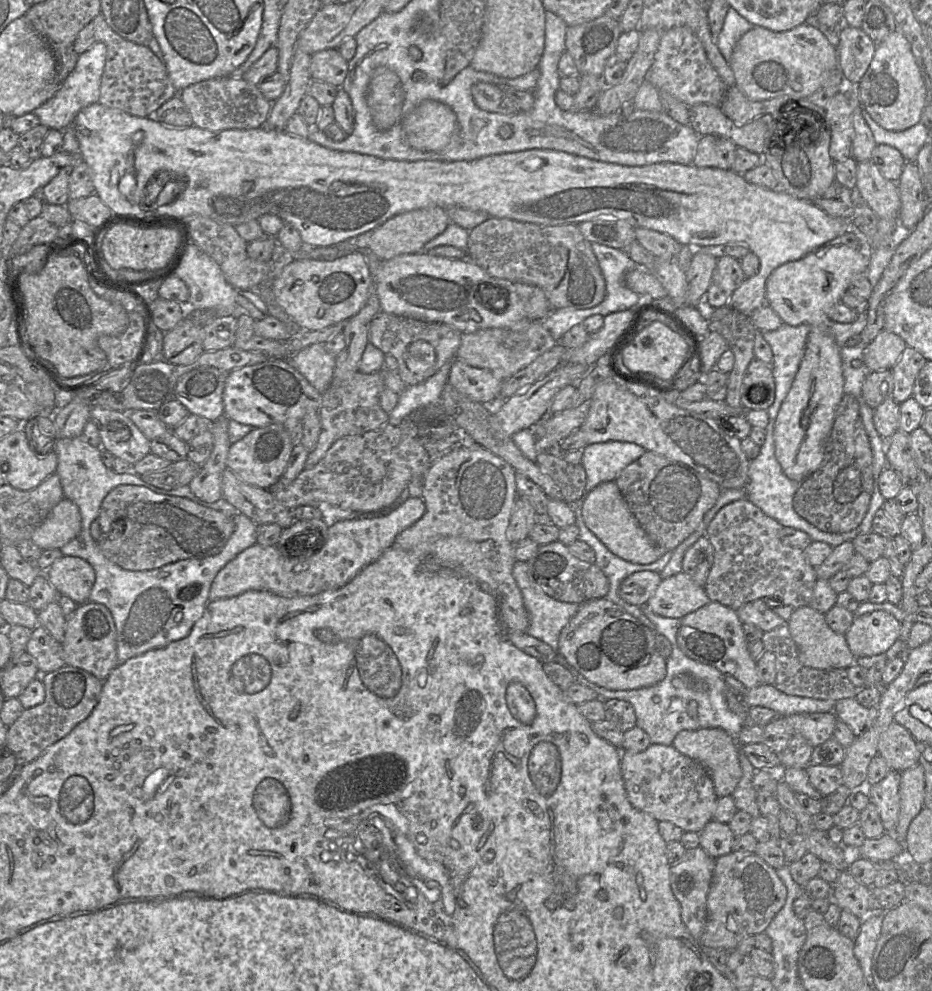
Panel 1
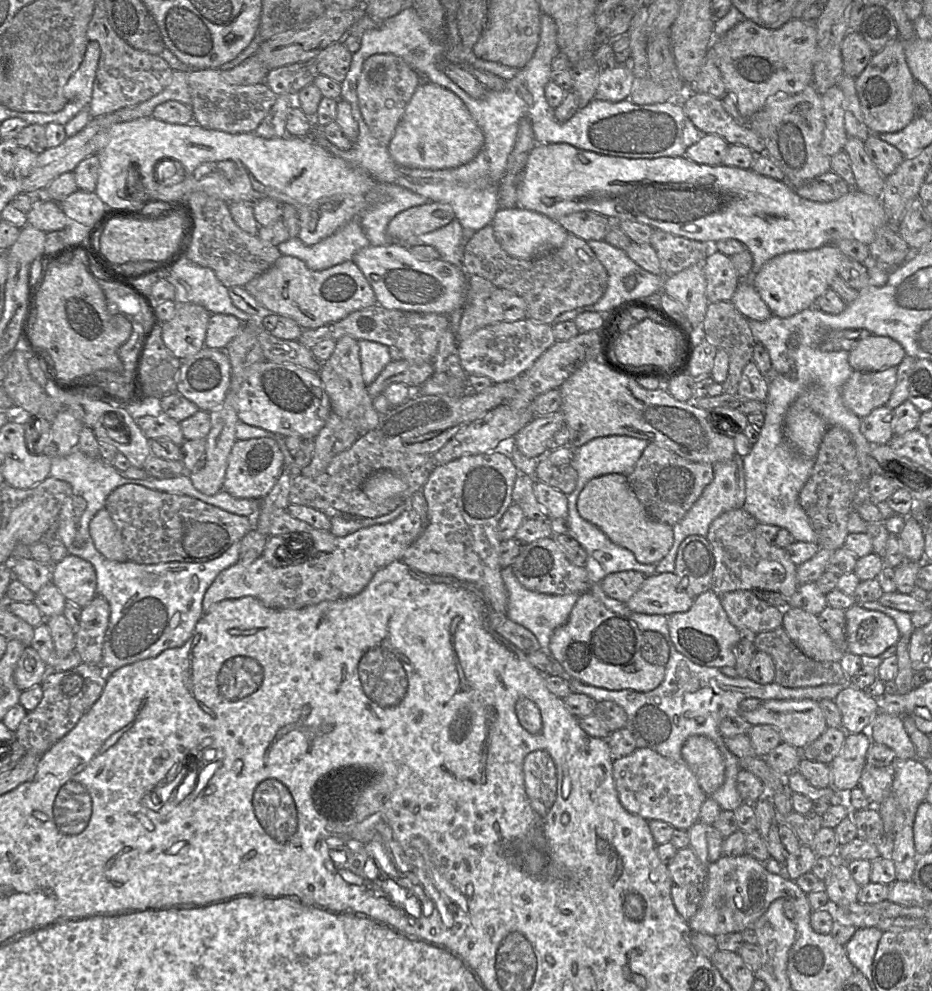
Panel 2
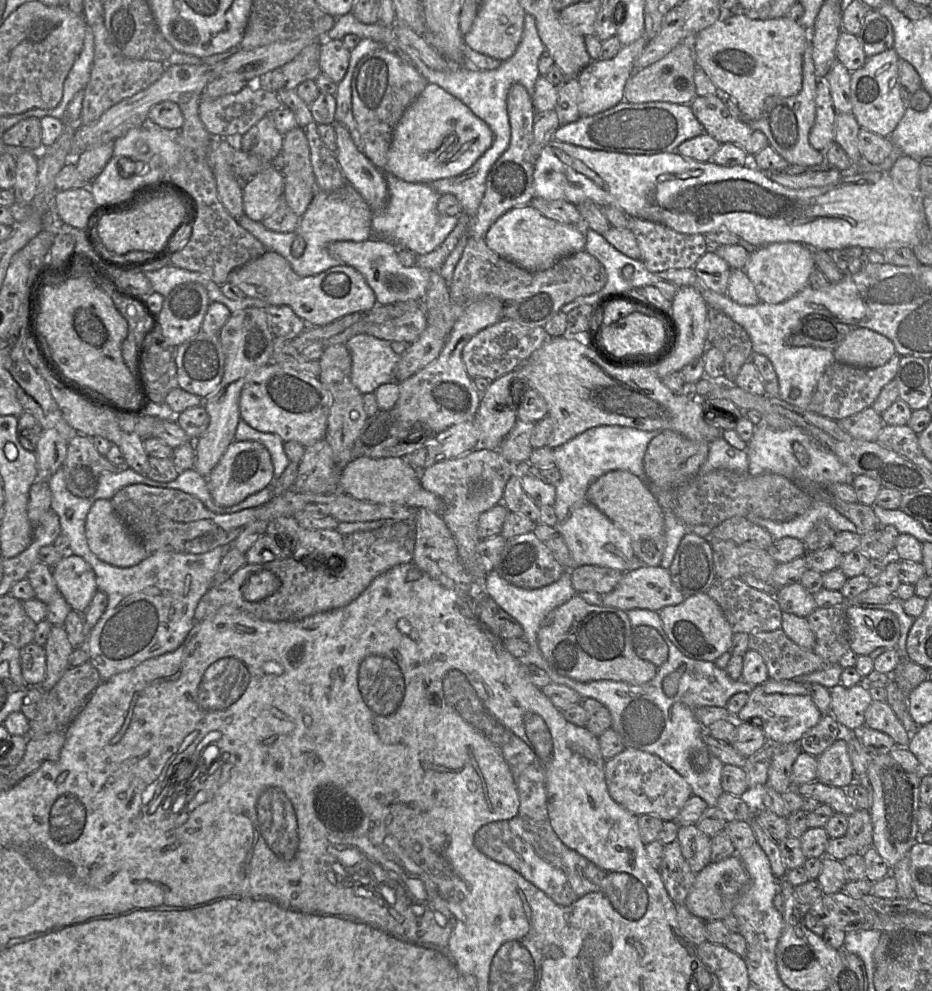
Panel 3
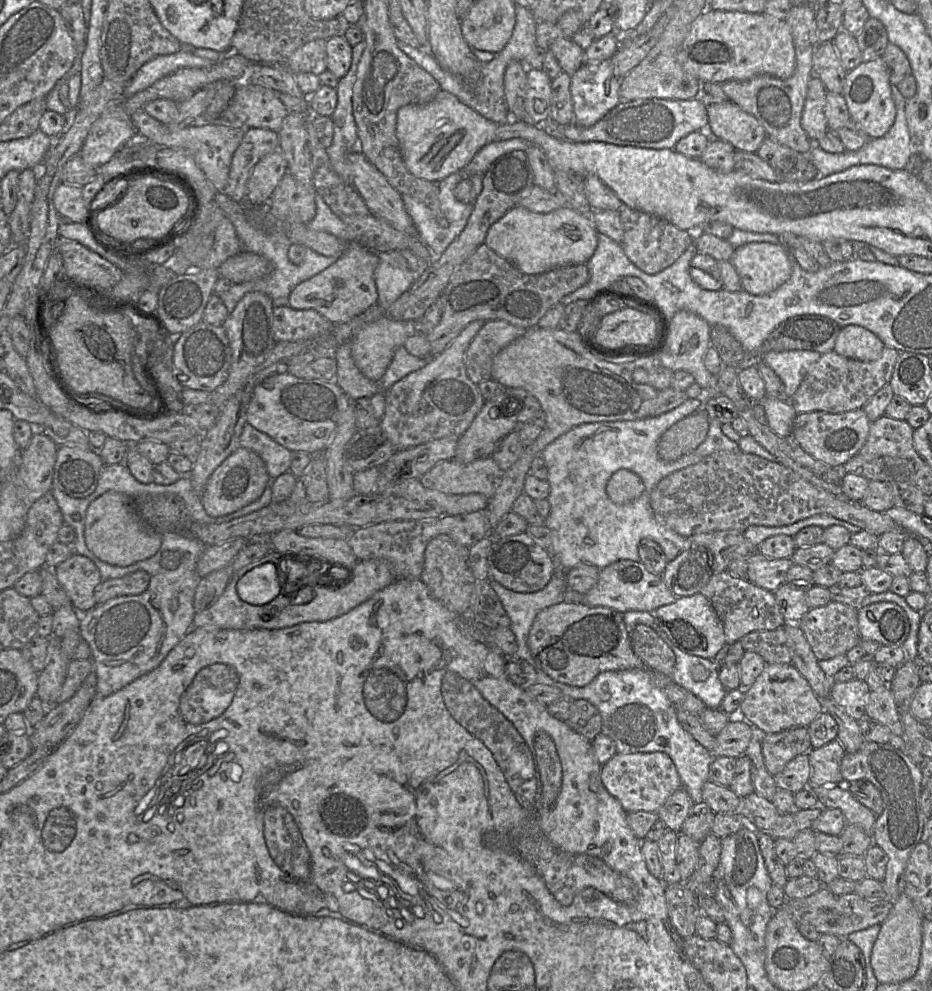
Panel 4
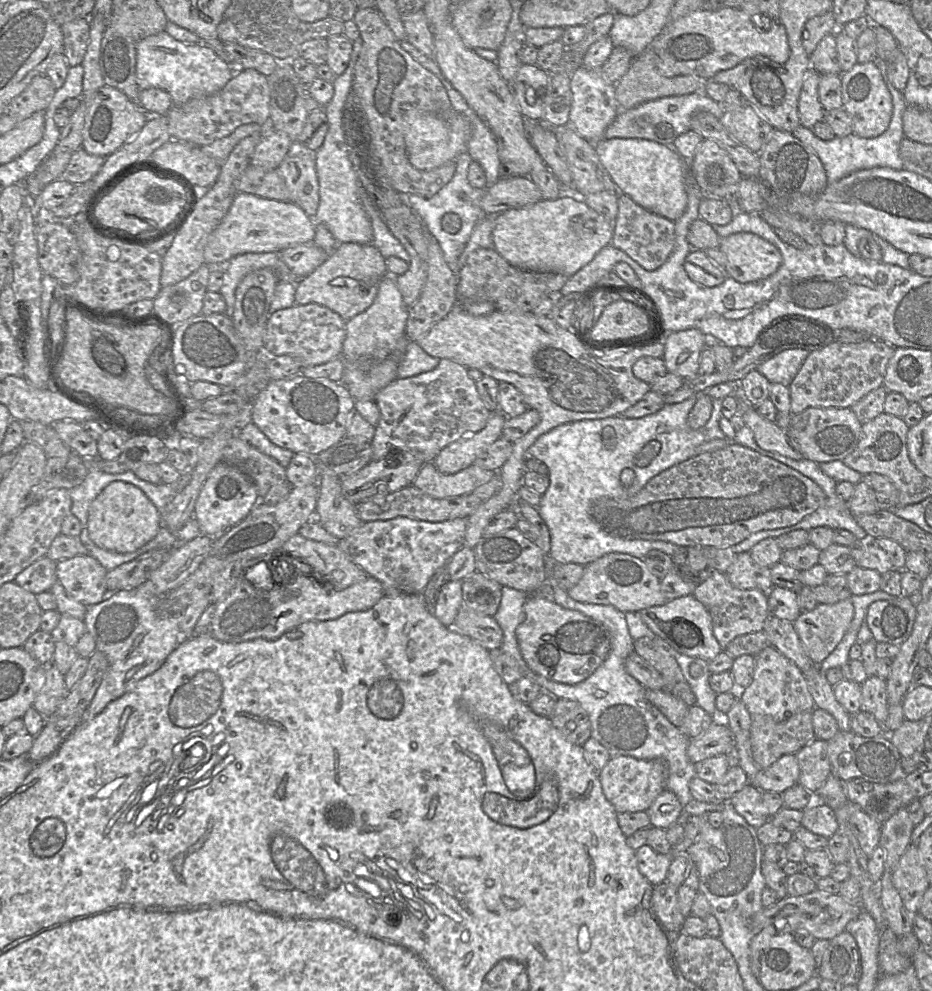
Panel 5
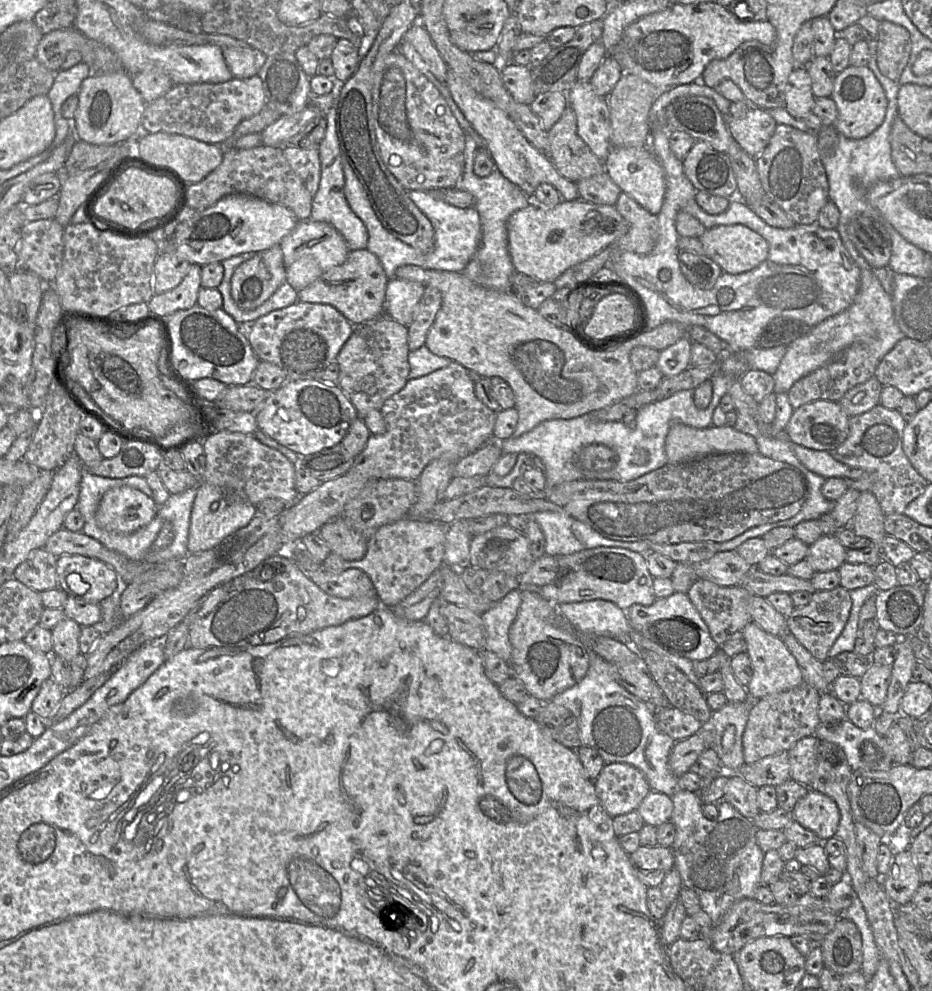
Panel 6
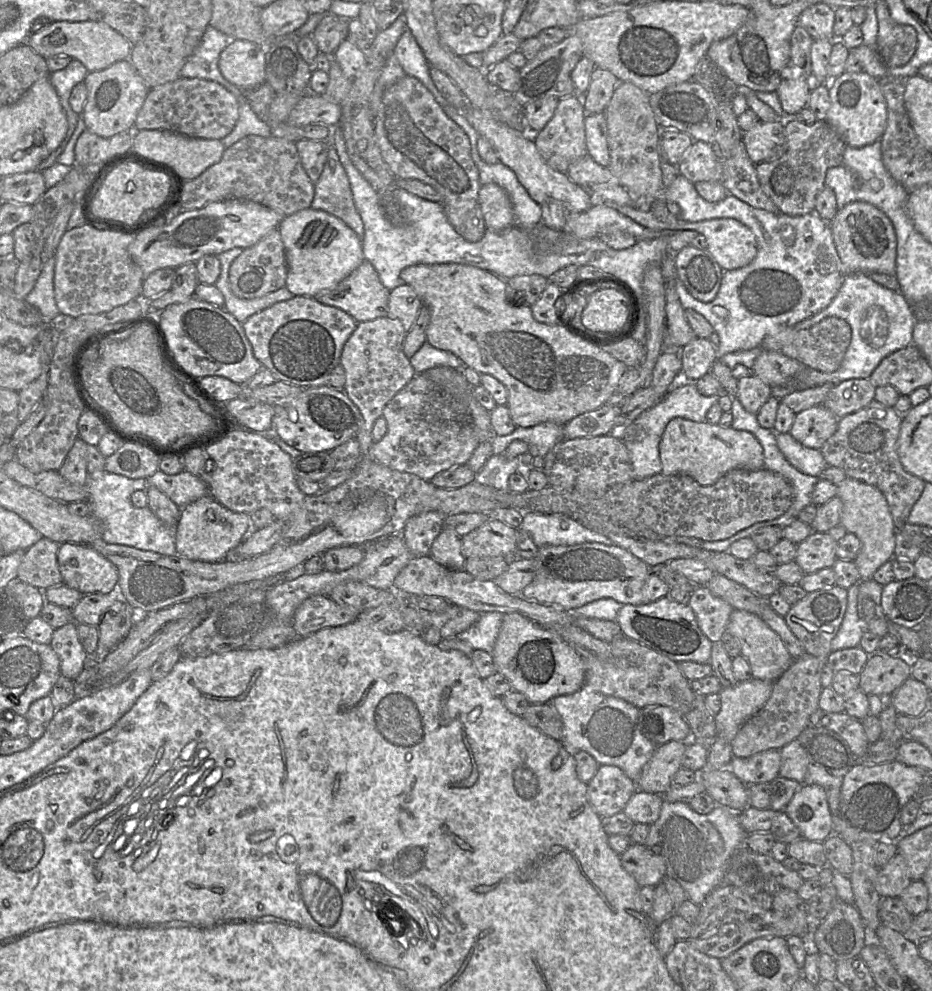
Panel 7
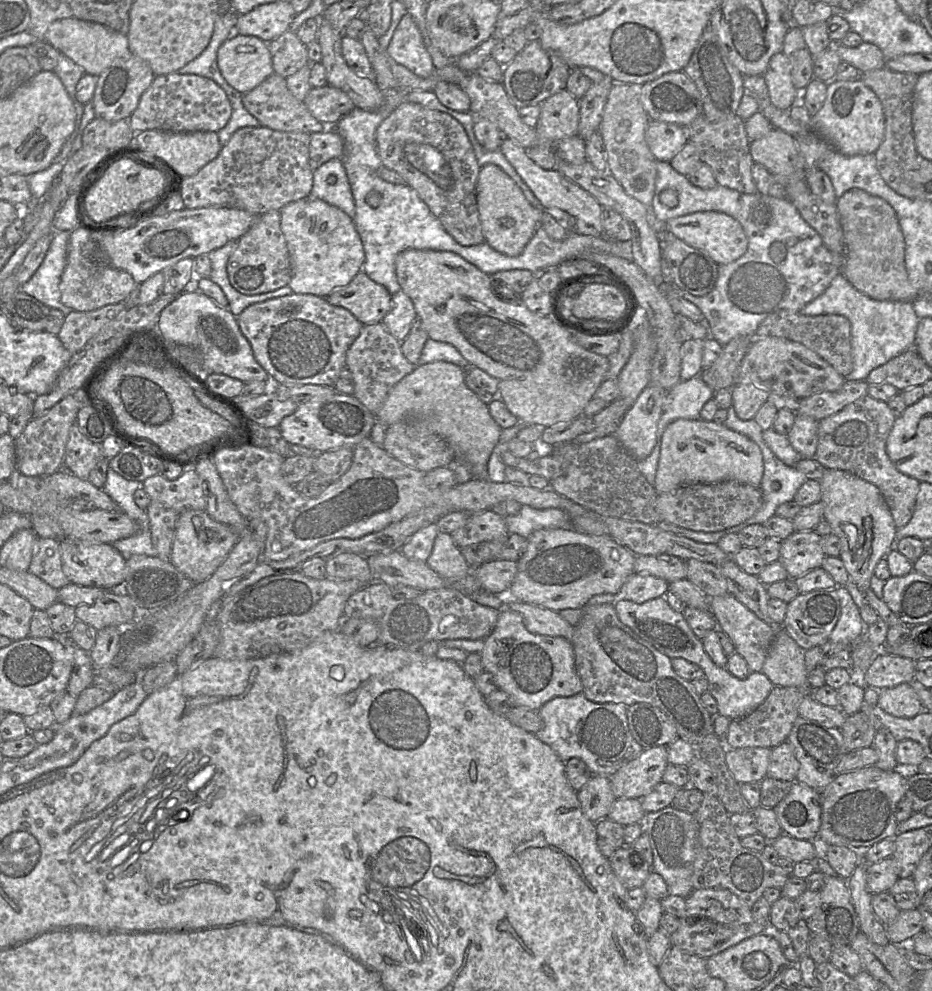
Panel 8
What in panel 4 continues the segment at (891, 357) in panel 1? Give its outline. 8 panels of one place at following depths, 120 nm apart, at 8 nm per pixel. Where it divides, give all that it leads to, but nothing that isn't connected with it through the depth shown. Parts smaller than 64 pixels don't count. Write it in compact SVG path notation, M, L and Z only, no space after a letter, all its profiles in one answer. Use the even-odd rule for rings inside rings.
M848 325L841 328L834 351L846 358L869 362L880 358L884 347L883 342L869 330Z

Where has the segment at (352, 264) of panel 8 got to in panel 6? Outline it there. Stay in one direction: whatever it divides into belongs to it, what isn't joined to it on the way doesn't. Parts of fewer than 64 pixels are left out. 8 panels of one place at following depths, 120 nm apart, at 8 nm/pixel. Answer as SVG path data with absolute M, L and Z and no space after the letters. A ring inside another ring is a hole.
M312 220L299 221L294 230L280 242L286 270L286 282L297 292L310 285L324 272L342 264L348 253L345 239L331 225Z

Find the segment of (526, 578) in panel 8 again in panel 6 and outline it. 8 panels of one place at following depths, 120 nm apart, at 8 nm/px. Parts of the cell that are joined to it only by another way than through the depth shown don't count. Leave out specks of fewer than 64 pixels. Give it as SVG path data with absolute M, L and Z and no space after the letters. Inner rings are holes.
M597 547L558 556L557 561L559 569L555 581L539 589L539 594L553 604L602 599L626 611L632 605L649 606L656 600L654 578L648 570L645 555L641 553L625 548Z

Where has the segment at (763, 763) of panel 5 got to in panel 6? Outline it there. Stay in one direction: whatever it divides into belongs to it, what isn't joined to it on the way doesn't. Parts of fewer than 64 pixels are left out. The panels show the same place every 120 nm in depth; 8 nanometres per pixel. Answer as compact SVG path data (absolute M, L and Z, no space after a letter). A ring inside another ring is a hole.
M802 683L756 700L742 737L744 763L752 764L764 757L788 752L801 739L813 736L820 723L818 706L821 696L815 688Z

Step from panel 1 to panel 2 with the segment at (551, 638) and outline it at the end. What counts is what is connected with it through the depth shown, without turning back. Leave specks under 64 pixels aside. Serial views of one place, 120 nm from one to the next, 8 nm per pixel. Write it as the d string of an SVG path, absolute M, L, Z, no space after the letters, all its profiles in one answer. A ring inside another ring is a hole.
M511 566L502 569L501 576L508 593L506 616L532 632L541 646L540 651L547 657L554 658L549 647L551 636L557 628L566 623L580 594L549 595L530 591L520 584Z

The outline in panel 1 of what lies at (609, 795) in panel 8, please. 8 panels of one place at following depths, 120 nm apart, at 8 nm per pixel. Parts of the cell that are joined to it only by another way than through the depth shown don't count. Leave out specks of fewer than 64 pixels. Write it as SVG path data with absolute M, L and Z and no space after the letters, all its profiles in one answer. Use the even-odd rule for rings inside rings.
M651 744L641 752L621 752L621 774L629 802L657 821L668 821L684 832L699 833L713 820L718 796L706 768L672 745Z

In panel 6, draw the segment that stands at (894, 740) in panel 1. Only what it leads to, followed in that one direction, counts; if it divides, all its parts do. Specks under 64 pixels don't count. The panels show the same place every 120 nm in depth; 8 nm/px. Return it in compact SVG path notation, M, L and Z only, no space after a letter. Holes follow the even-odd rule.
M872 663L859 679L861 698L872 706L881 706L891 681L892 666Z

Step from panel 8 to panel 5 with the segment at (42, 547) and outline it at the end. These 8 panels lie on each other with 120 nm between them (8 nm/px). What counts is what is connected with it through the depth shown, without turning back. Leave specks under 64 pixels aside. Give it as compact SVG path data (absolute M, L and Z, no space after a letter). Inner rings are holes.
M44 556L18 574L14 581L35 595L50 591L58 581L56 564L57 562Z

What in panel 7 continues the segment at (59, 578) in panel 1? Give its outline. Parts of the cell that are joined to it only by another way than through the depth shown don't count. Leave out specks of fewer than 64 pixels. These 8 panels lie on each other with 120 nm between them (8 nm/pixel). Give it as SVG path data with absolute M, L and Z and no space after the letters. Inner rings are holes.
M62 543L57 560L64 585L83 595L116 594L119 581L117 568L89 545Z

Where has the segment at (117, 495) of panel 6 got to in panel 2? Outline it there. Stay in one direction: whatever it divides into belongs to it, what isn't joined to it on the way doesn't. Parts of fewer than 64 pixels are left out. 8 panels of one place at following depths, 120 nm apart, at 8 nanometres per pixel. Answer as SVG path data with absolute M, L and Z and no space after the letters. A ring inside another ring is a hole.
M105 508L92 517L89 533L94 546L104 557L112 561L127 561L121 533Z

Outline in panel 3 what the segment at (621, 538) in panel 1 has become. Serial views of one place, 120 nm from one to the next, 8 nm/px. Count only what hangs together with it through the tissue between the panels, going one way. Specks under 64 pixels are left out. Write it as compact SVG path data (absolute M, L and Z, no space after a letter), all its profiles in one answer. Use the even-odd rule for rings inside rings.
M610 471L589 486L587 498L630 536L633 552L645 566L660 566L666 548L664 514L647 482L628 471Z

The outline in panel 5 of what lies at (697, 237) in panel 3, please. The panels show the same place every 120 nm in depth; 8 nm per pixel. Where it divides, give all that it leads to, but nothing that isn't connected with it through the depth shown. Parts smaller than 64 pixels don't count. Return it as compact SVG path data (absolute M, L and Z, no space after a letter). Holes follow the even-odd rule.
M619 194L618 214L611 240L614 247L624 251L645 270L653 271L666 262L674 250L675 241L675 223L672 220L644 209L625 194Z

